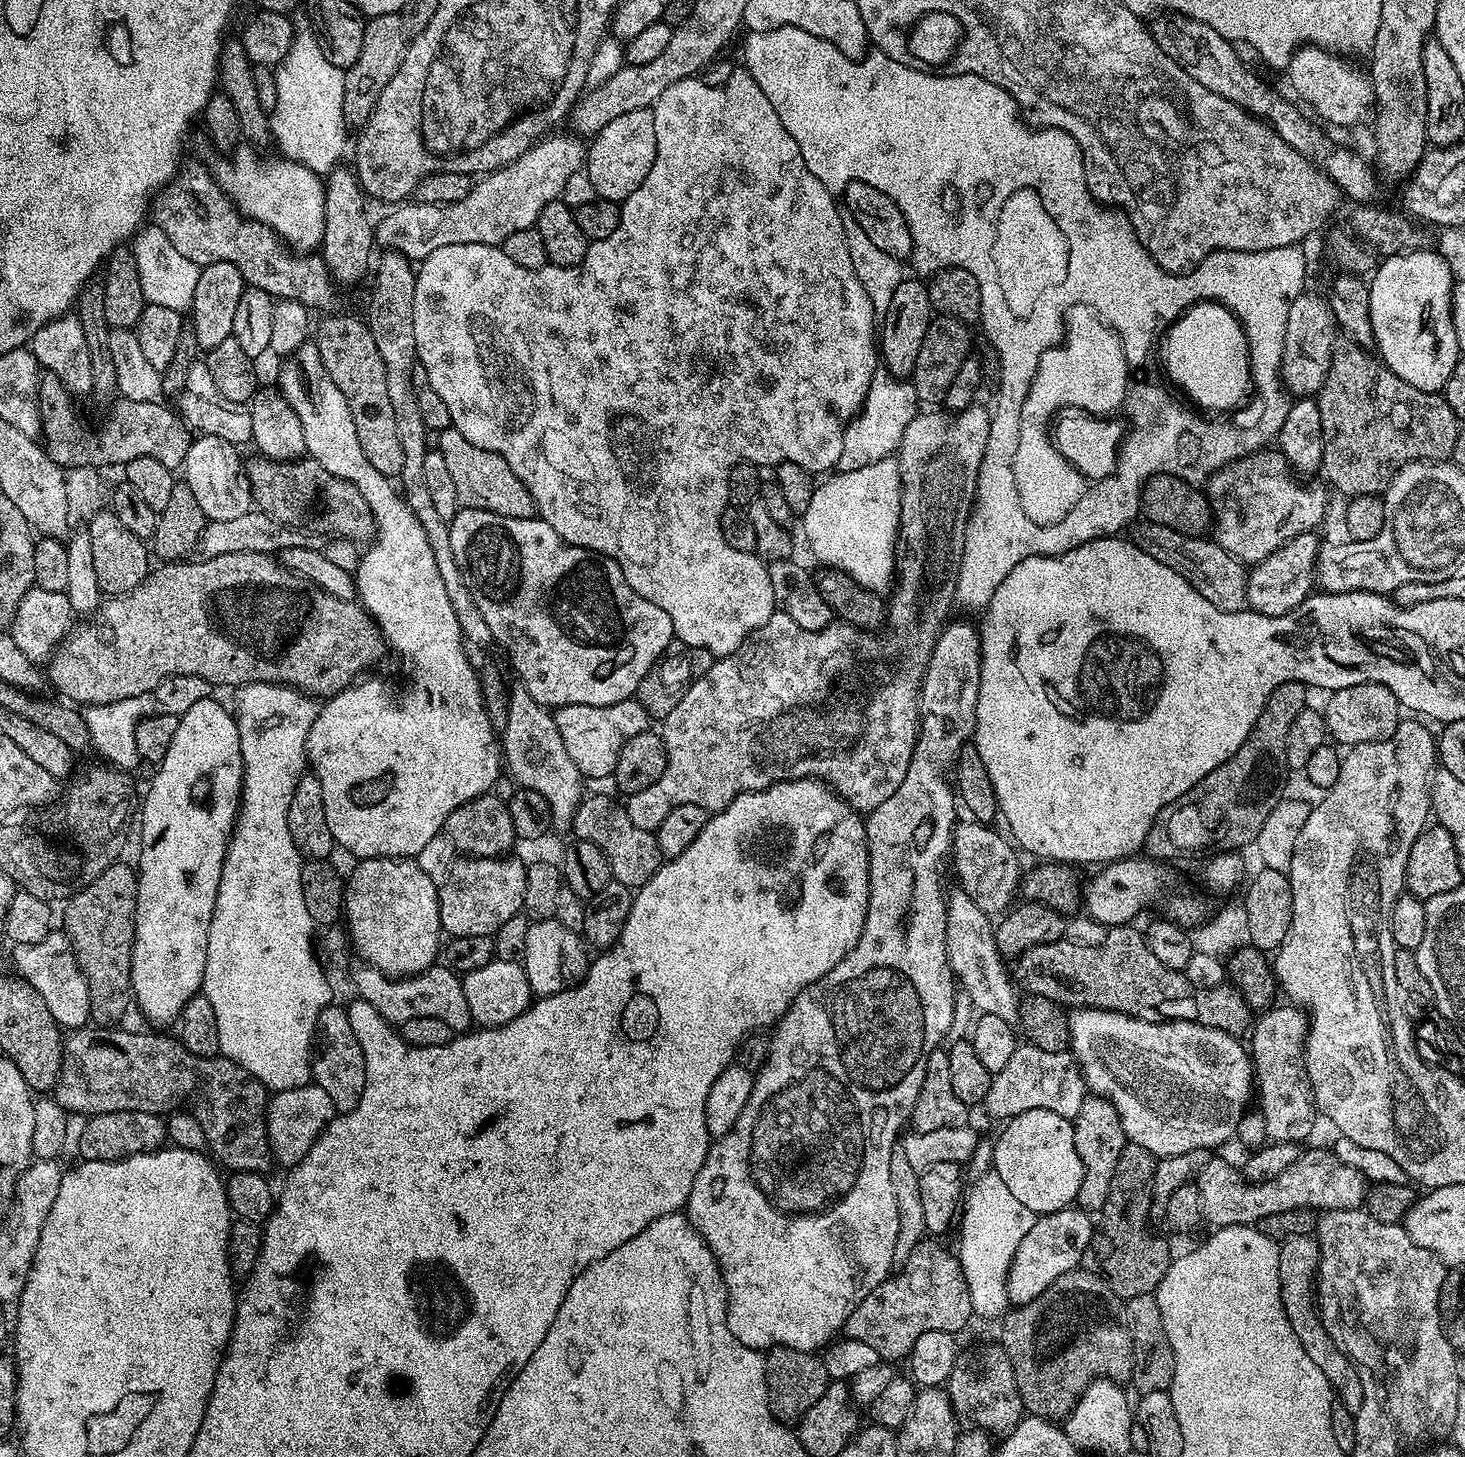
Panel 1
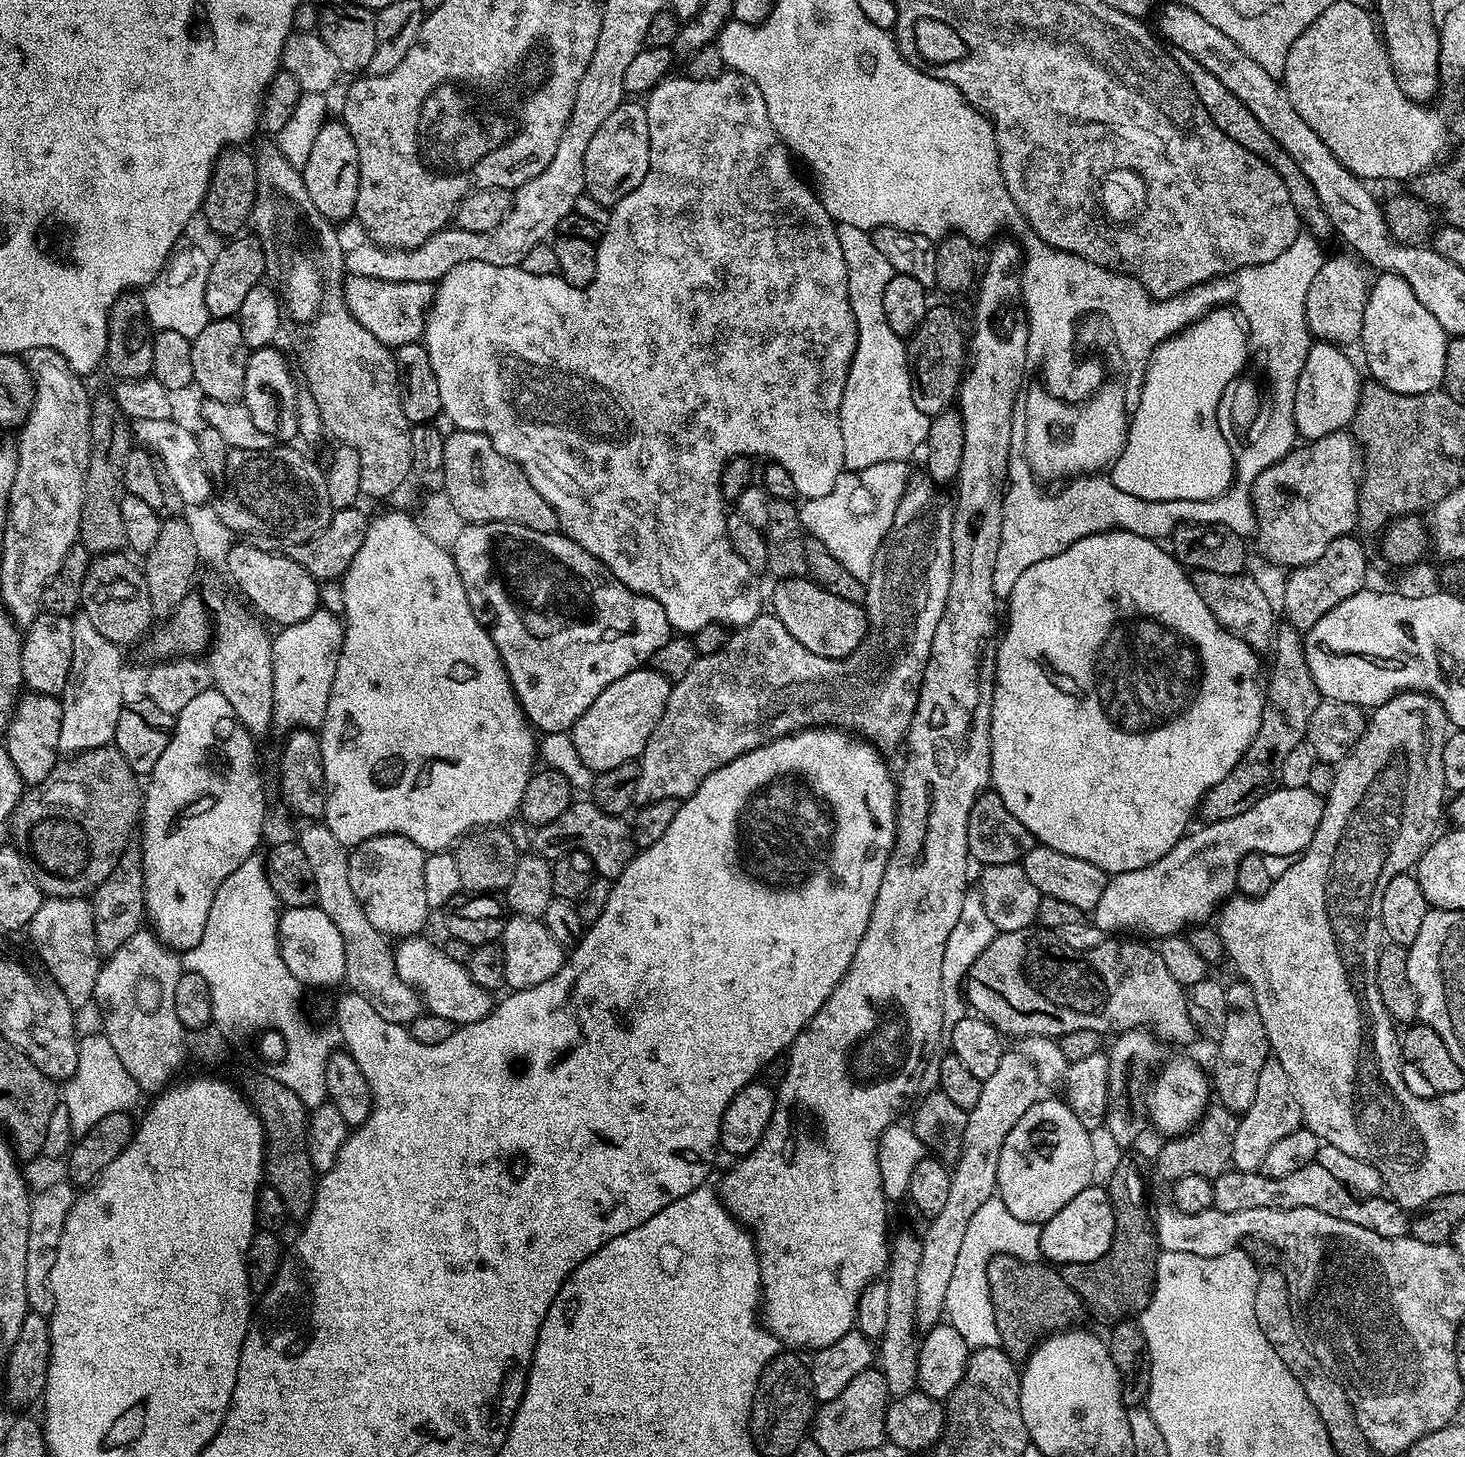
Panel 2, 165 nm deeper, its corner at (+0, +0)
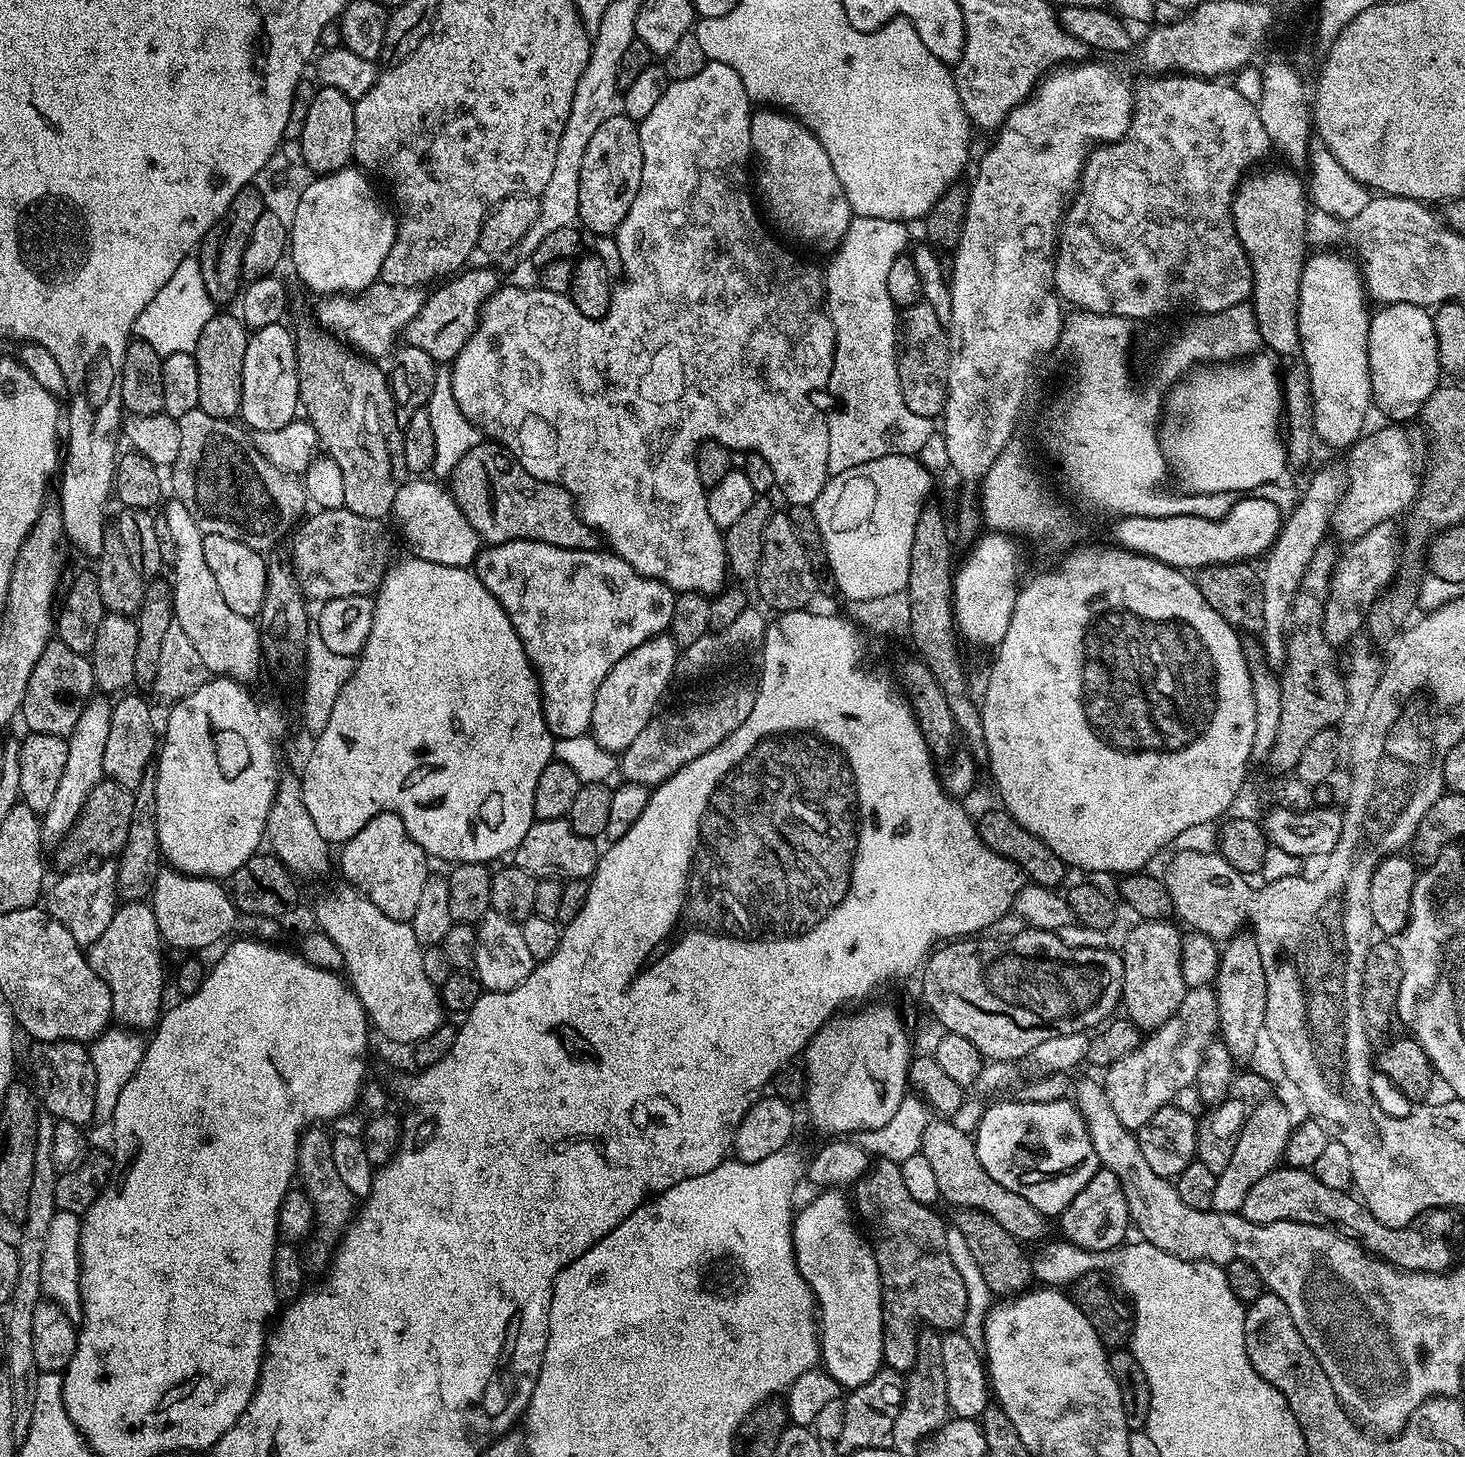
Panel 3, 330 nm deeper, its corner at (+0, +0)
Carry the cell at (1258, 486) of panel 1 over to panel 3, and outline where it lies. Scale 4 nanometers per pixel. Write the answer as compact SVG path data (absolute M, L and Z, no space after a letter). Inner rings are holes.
M1403 427L1380 428L1373 436L1361 435L1355 444L1347 449L1348 464L1346 463L1346 491L1341 495L1332 514L1331 527L1334 532L1351 542L1362 538L1366 530L1374 530L1374 526L1395 521L1395 516L1403 517L1416 503L1422 487L1421 473L1416 473L1416 452L1412 449L1412 440L1403 432Z

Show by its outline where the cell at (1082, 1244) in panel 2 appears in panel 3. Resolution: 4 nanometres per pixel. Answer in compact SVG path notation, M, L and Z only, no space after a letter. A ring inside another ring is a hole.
M1101 1167L1100 1171L1094 1174L1094 1178L1086 1182L1084 1189L1074 1198L1074 1202L1070 1202L1070 1206L1066 1206L1066 1210L1060 1213L1058 1223L1064 1231L1061 1232L1063 1239L1070 1241L1074 1246L1085 1248L1087 1252L1105 1252L1111 1248L1119 1248L1125 1243L1127 1236L1124 1235L1127 1234L1128 1228L1130 1232L1130 1217L1126 1206L1126 1194L1122 1194L1122 1186L1118 1178L1114 1178L1110 1170Z

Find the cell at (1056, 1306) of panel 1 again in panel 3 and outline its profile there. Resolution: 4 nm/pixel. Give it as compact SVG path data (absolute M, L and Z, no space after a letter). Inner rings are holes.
M962 1208L950 1220L951 1227L961 1232L966 1238L966 1246L970 1246L970 1254L974 1254L974 1262L978 1262L978 1270L991 1290L993 1297L1011 1298L1027 1289L1033 1283L1032 1266L1029 1253L1023 1252L1021 1241L1015 1240L990 1214L979 1212L973 1208Z

